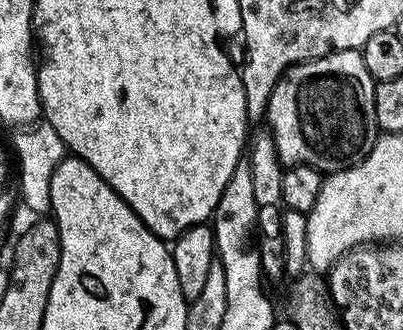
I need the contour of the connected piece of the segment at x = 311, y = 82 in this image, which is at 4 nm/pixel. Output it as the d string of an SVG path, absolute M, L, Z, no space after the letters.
M361 50L331 51L319 59L310 59L289 67L282 74L282 80L274 86L274 92L266 106L269 134L274 137L276 153L283 168L314 167L323 173L347 171L372 153L380 134L376 125L376 97L374 79L364 65Z

